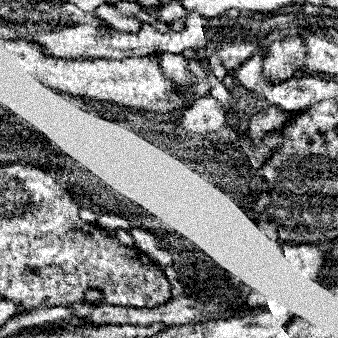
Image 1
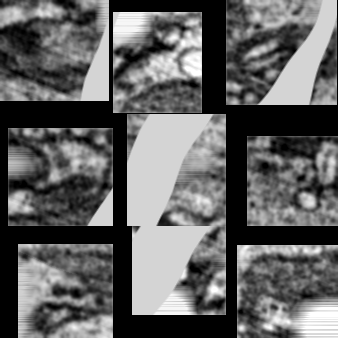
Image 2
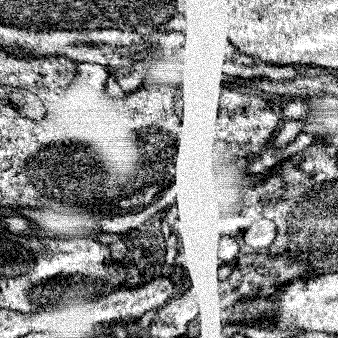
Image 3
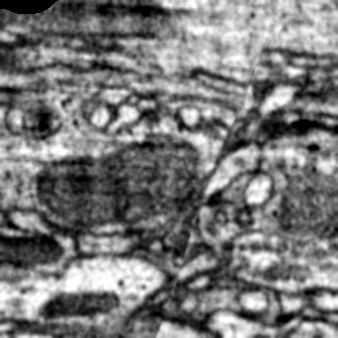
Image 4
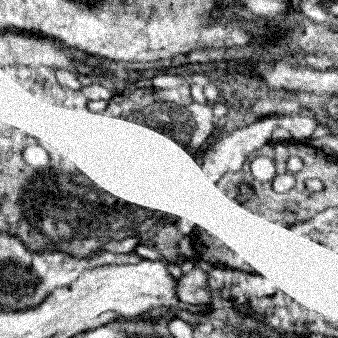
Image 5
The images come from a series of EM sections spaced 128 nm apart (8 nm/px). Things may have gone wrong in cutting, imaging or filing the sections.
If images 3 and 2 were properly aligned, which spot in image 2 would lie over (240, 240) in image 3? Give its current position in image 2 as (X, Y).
(52, 278)

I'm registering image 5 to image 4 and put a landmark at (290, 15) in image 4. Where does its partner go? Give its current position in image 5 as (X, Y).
(274, 17)

